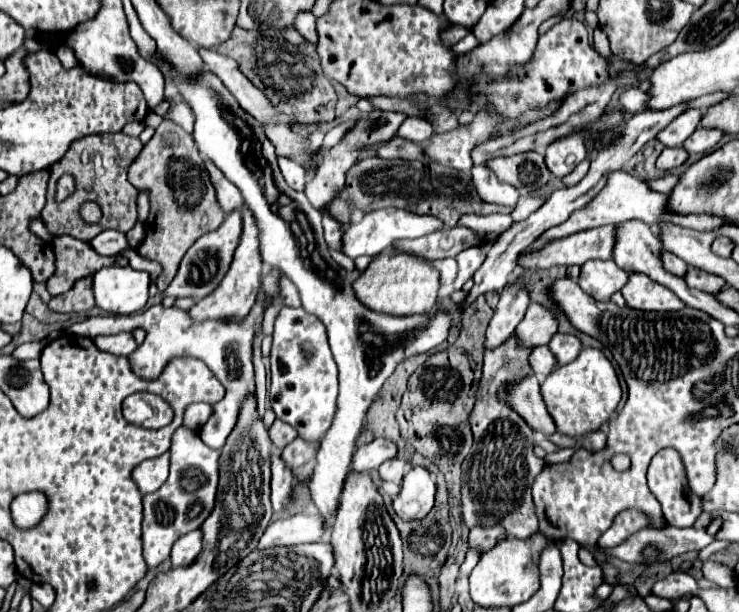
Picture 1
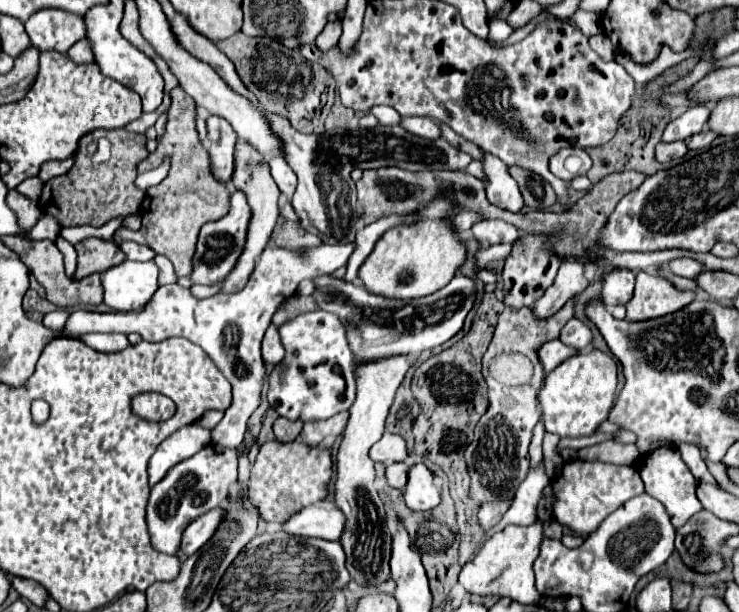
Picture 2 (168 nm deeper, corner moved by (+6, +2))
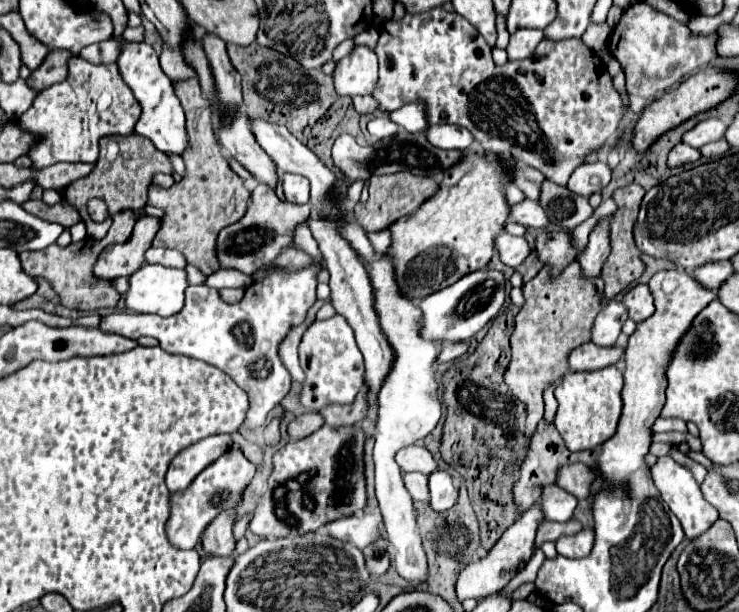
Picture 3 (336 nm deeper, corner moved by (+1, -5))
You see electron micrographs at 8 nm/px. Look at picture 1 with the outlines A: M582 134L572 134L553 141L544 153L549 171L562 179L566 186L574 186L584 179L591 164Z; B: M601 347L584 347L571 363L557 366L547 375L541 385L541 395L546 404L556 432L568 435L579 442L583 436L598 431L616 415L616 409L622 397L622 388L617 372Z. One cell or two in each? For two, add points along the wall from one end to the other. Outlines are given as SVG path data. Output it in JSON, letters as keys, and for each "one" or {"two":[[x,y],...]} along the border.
{"A":{"two":[[589,157],[584,158],[562,179]]},"B":"one"}

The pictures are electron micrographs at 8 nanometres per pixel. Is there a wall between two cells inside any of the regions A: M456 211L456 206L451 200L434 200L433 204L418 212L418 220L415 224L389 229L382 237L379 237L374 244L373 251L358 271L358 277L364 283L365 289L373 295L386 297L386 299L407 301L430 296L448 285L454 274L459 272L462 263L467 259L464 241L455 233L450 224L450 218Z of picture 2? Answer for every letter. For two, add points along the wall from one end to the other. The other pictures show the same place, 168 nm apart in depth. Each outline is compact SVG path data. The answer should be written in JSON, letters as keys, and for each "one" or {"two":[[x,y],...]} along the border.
{"A":"one"}

